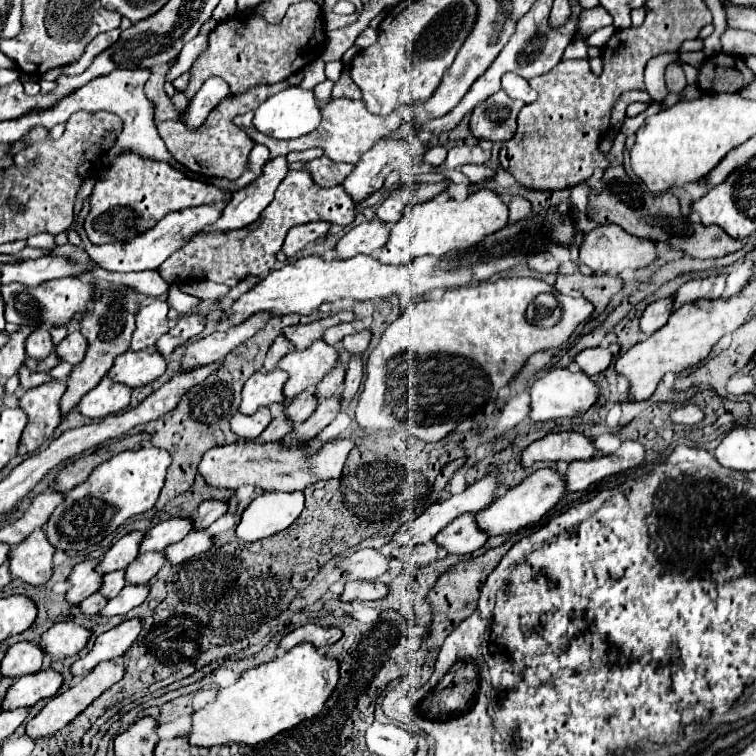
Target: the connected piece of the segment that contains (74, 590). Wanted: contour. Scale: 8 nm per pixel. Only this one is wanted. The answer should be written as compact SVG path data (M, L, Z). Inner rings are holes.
M89 559L89 561L83 561L83 563L73 567L73 573L69 577L71 589L67 591L67 601L69 603L79 605L83 599L87 599L89 595L93 595L101 589L103 573L95 571L97 563L99 563L97 559Z

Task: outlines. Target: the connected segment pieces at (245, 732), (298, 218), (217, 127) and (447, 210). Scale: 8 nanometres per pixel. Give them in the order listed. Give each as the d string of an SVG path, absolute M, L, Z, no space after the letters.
M309 643L289 649L285 655L247 669L233 685L233 695L217 695L213 703L195 711L189 731L189 743L197 747L215 745L257 745L319 715L331 691L339 683L339 663L315 651Z
M289 171L287 177L275 191L275 199L261 213L261 217L245 229L237 229L231 233L215 233L215 235L197 235L183 249L169 255L169 259L159 267L163 279L171 283L193 281L197 277L209 279L215 283L223 283L235 287L239 281L249 275L261 277L271 271L275 265L275 255L283 245L287 231L295 225L311 223L311 221L329 221L341 227L351 225L355 219L355 205L347 195L343 195L343 187L321 189L311 183L311 177L303 171Z
M287 81L267 85L267 87L253 87L251 91L243 93L243 95L225 99L209 115L207 123L203 123L199 129L189 131L187 125L183 125L179 119L175 119L175 121L171 121L171 125L161 125L159 127L159 137L163 139L167 151L171 151L171 155L175 155L175 161L179 161L185 169L189 169L193 173L199 173L203 177L223 177L223 179L235 181L235 179L239 179L243 175L245 165L247 165L247 157L249 157L255 143L231 119L235 115L257 109L265 99L279 93L283 87L287 87Z
M479 189L471 193L465 201L455 201L455 199L449 199L445 203L427 201L407 207L403 211L403 217L391 227L385 247L375 257L381 263L403 265L403 255L411 259L419 255L445 255L449 251L469 249L505 225L507 225L507 205L497 193L489 189Z

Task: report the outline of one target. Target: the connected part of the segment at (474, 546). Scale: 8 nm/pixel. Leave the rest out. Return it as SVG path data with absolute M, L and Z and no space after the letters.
M463 515L449 523L439 535L435 537L435 543L443 547L447 553L465 555L481 549L485 545L487 537L479 527L475 527L475 515Z

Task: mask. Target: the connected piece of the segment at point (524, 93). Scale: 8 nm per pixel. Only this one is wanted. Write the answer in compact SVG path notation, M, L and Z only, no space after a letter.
M505 73L501 77L501 87L511 99L519 99L519 101L523 101L527 105L537 99L537 93L529 87L529 83L523 77L515 75L515 73Z

